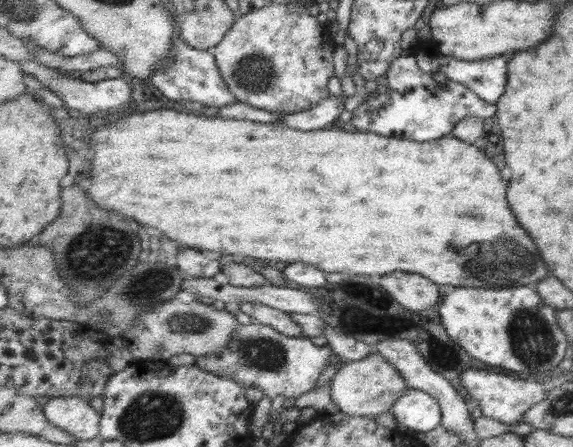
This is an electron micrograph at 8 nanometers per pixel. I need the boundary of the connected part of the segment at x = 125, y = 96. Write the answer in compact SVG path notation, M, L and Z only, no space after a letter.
M23 60L18 63L18 67L28 74L33 75L40 83L50 88L61 100L66 107L78 110L83 113L104 112L112 108L120 108L132 100L132 88L130 83L122 77L106 79L100 82L90 82L82 79L74 79L60 73L56 68L51 69L43 63L35 60Z

